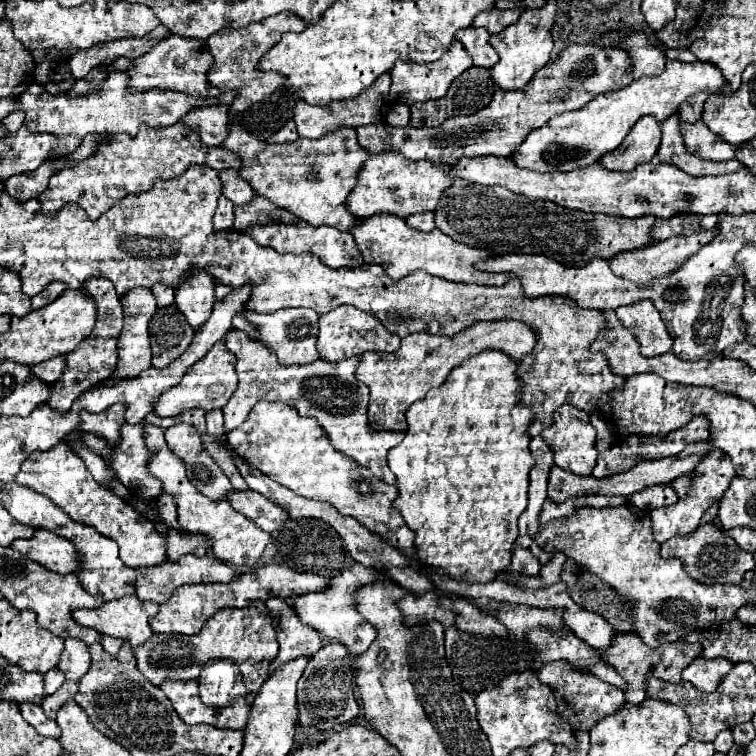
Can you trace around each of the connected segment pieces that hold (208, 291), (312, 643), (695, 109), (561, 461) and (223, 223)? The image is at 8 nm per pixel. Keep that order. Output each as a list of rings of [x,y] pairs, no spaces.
[[[196,271],[194,275],[186,275],[186,279],[176,287],[174,303],[196,329],[210,317],[216,301],[214,297],[214,279],[206,275],[206,271]]]
[[[270,597],[266,601],[266,607],[274,621],[276,637],[280,643],[280,653],[270,663],[270,675],[276,669],[280,669],[284,663],[288,663],[296,657],[302,657],[302,655],[312,657],[316,651],[320,651],[324,647],[318,631],[300,623],[298,615],[294,615],[294,609],[284,599]]]
[[[696,93],[692,97],[688,97],[680,109],[678,109],[678,117],[684,123],[696,123],[702,119],[702,111],[704,111],[704,103],[708,99],[710,93]]]
[[[562,405],[562,407],[558,407],[554,411],[554,423],[552,423],[552,427],[544,429],[540,433],[540,437],[552,449],[552,453],[554,453],[554,465],[558,465],[564,471],[576,473],[576,475],[586,475],[586,477],[592,475],[598,451],[594,447],[594,443],[596,443],[596,429],[592,427],[588,413],[584,413],[578,407]]]
[[[226,197],[218,199],[218,209],[214,213],[214,231],[226,231],[234,223],[234,213],[232,213],[232,203]]]

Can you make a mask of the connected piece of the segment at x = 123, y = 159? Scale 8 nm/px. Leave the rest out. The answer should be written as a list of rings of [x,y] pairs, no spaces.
[[[170,125],[170,127],[142,127],[136,137],[128,137],[122,133],[116,135],[98,135],[98,147],[96,153],[80,163],[62,165],[48,183],[48,189],[40,193],[36,199],[40,201],[40,211],[44,215],[56,215],[66,203],[80,205],[92,221],[96,221],[102,213],[106,213],[110,207],[114,207],[122,197],[130,193],[148,191],[156,177],[178,177],[182,171],[186,171],[190,165],[208,165],[218,171],[222,169],[240,169],[242,161],[236,153],[222,149],[222,159],[218,157],[216,147],[208,147],[200,141],[200,135],[182,125]]]

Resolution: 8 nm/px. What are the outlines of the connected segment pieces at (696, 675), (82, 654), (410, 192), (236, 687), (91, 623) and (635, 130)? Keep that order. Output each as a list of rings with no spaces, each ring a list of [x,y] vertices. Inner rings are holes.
[[[696,657],[682,671],[682,679],[692,683],[702,693],[712,693],[712,691],[718,689],[718,685],[722,683],[722,679],[726,677],[726,673],[732,667],[734,665],[728,659],[702,659],[702,657]]]
[[[66,639],[66,647],[60,655],[58,669],[66,675],[70,681],[78,681],[90,667],[90,653],[88,645],[78,643],[78,639]]]
[[[370,155],[366,163],[358,169],[358,183],[346,199],[346,209],[360,219],[378,211],[396,215],[400,219],[406,219],[416,213],[434,211],[442,191],[454,181],[450,179],[448,169],[450,167],[442,167],[430,161],[406,163],[402,155]]]
[[[226,659],[206,663],[200,673],[200,697],[206,705],[222,707],[240,695],[246,695],[246,687],[242,677],[238,675],[238,667],[234,663],[226,663]]]
[[[126,595],[114,599],[96,609],[74,609],[72,617],[78,619],[82,627],[96,629],[102,635],[130,639],[132,649],[150,639],[152,629],[148,619],[158,613],[158,603],[140,601],[136,595]]]
[[[640,117],[622,141],[622,145],[612,153],[602,155],[600,163],[608,171],[632,171],[638,163],[646,163],[656,155],[660,147],[660,135],[662,131],[656,117]]]

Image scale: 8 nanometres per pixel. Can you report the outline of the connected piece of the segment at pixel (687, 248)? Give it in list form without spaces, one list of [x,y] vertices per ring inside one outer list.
[[[708,229],[708,231],[700,231],[700,233],[692,233],[692,235],[678,235],[678,237],[670,237],[666,241],[658,241],[654,243],[654,247],[648,247],[646,251],[630,251],[630,255],[618,255],[614,259],[610,259],[610,269],[614,271],[614,275],[622,277],[622,279],[630,279],[636,285],[648,285],[654,279],[668,275],[672,271],[676,271],[690,255],[694,255],[702,245],[710,243],[714,239],[718,231]]]

